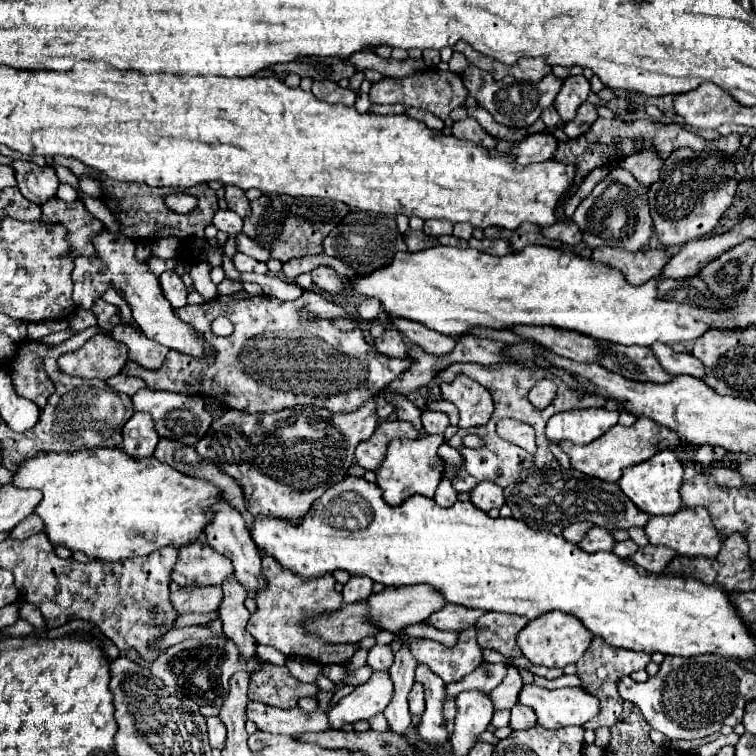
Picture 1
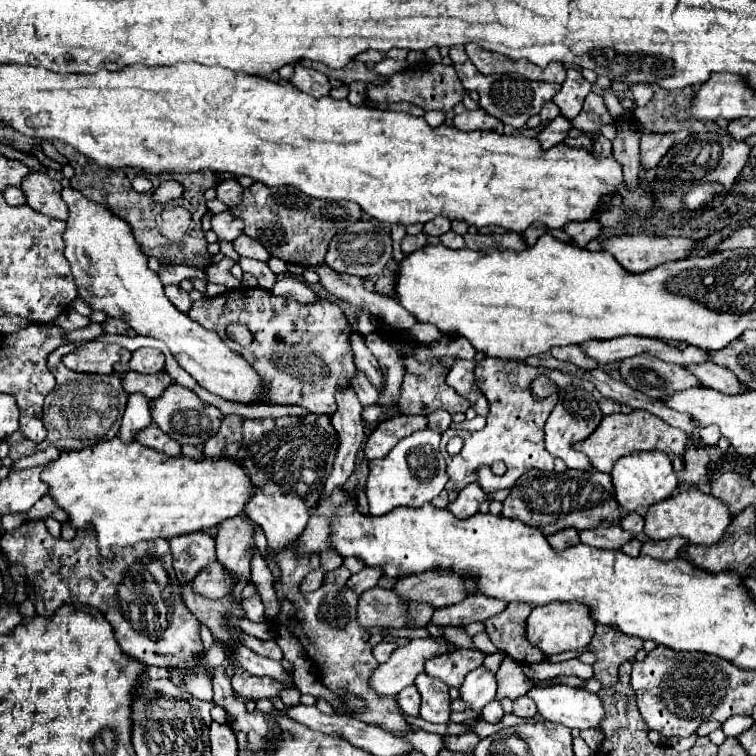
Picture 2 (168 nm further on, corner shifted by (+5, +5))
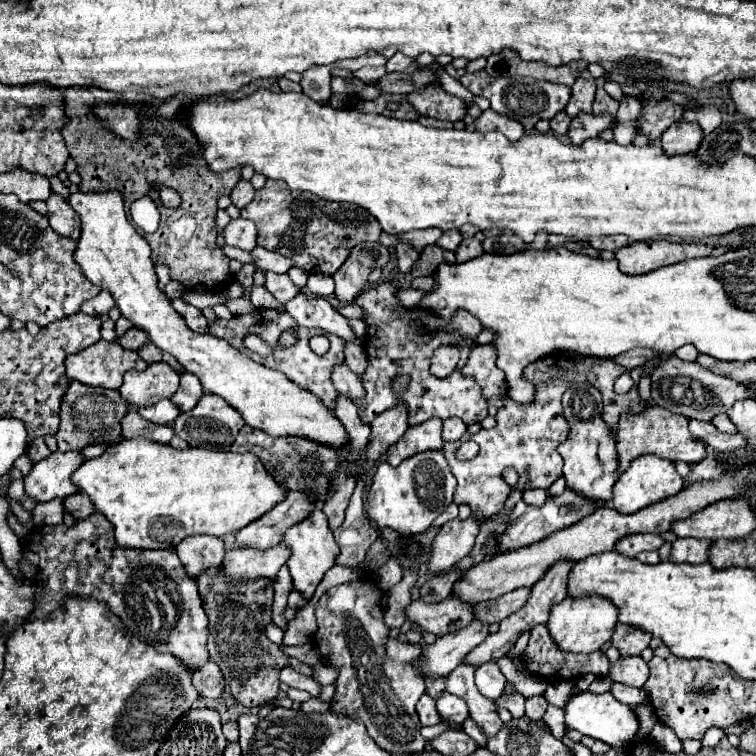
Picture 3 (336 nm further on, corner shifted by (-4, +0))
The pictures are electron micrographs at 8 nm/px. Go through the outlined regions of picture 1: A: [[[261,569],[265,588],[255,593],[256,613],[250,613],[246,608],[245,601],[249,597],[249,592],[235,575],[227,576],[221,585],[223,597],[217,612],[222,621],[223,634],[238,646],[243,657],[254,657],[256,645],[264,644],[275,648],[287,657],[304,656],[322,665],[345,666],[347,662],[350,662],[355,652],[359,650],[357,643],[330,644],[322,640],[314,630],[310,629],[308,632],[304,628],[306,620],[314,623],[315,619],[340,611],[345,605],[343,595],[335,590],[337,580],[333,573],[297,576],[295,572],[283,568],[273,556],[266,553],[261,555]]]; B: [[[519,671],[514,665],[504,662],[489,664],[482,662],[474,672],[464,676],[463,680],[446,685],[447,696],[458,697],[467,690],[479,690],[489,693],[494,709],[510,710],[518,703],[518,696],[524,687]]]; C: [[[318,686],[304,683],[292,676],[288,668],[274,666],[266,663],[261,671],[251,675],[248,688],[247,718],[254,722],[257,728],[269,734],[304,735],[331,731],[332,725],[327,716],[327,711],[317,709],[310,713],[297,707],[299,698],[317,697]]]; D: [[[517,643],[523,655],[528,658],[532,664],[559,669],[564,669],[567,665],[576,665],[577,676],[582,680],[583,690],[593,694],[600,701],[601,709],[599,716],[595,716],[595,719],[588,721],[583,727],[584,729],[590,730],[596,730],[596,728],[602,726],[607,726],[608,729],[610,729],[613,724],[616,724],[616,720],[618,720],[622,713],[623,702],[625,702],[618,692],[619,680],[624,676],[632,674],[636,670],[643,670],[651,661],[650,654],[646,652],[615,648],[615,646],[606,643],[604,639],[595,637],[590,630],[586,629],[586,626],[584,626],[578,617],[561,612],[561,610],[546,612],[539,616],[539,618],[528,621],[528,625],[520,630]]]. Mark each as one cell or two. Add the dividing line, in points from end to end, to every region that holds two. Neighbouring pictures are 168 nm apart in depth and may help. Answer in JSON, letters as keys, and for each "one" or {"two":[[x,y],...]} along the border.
{"A":{"two":[[251,613],[245,627],[246,631],[257,643]]},"B":{"two":[[507,665],[505,676],[488,692]]},"C":{"two":[[249,701],[255,700],[282,708],[296,707]]},"D":{"two":[[594,636],[587,649],[573,663]]}}

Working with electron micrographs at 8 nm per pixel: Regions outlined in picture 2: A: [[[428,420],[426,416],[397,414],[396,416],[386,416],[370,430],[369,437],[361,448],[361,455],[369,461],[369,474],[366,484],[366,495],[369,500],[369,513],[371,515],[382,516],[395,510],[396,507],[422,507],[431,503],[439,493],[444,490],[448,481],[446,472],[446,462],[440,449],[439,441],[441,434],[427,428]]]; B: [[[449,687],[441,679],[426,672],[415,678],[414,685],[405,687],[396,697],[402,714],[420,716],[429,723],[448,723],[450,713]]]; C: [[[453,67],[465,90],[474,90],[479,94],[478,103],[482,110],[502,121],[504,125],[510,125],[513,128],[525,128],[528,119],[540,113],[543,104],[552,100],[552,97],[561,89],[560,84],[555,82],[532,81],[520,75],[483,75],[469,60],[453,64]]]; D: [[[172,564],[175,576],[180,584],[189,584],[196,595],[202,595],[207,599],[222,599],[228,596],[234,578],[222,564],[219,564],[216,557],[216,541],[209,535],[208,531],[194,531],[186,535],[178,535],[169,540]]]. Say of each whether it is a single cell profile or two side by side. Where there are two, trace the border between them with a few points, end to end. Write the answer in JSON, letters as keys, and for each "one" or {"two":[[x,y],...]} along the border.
{"A":{"two":[[426,428],[416,430],[404,437],[381,458],[374,458],[369,461]]},"B":{"two":[[414,684],[420,694],[419,715]]},"C":"one","D":{"two":[[216,560],[205,566],[187,583]]}}

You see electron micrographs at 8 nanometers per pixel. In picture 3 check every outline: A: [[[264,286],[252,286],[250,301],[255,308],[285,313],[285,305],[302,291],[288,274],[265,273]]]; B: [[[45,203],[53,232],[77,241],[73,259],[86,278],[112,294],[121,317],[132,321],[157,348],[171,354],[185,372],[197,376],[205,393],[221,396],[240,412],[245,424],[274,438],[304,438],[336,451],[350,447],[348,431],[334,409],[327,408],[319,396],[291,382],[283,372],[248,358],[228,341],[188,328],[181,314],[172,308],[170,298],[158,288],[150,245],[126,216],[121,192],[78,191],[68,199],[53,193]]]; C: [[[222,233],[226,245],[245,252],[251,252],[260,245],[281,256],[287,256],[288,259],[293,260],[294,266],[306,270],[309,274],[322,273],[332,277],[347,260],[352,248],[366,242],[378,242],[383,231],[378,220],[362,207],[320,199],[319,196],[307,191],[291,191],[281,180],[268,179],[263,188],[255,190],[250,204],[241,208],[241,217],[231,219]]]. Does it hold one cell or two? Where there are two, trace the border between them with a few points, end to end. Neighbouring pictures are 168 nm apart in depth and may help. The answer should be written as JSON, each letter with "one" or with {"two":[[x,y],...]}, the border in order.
{"A":{"two":[[265,285],[267,290],[284,305]]},"B":{"two":[[67,199],[67,203],[80,220],[80,235],[77,240]]},"C":{"two":[[240,217],[247,218],[253,223],[257,231],[256,240],[259,244]]}}

